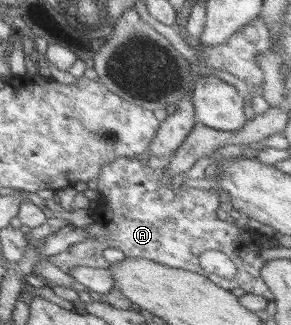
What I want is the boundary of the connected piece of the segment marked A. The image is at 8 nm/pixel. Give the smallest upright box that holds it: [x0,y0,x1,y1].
[45,155,273,300]

